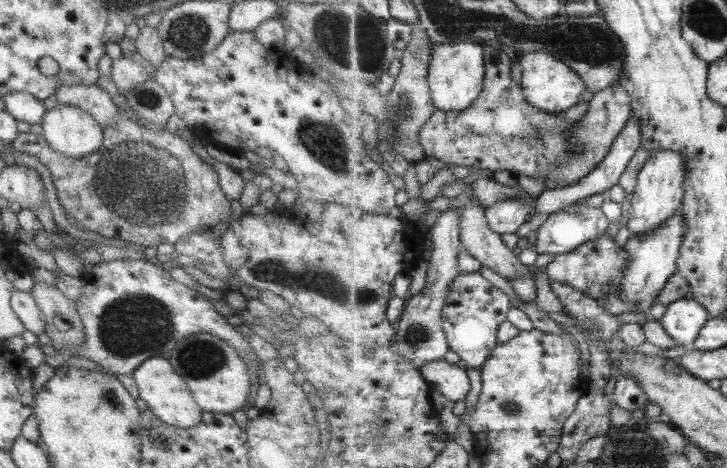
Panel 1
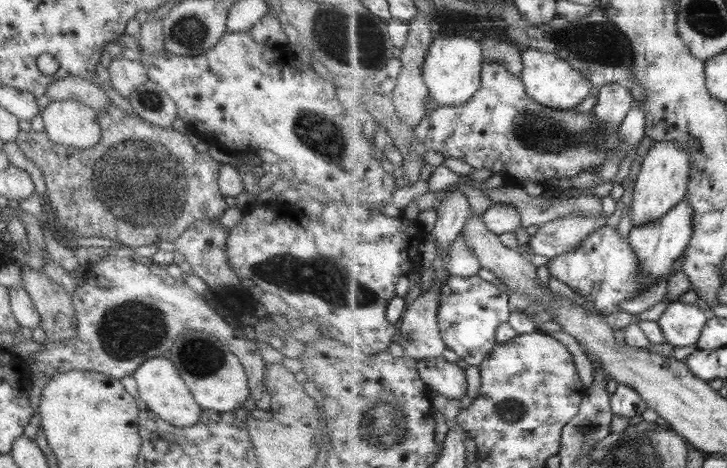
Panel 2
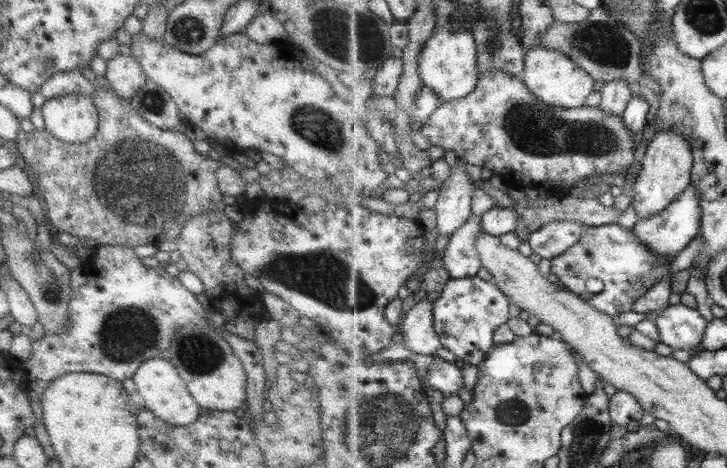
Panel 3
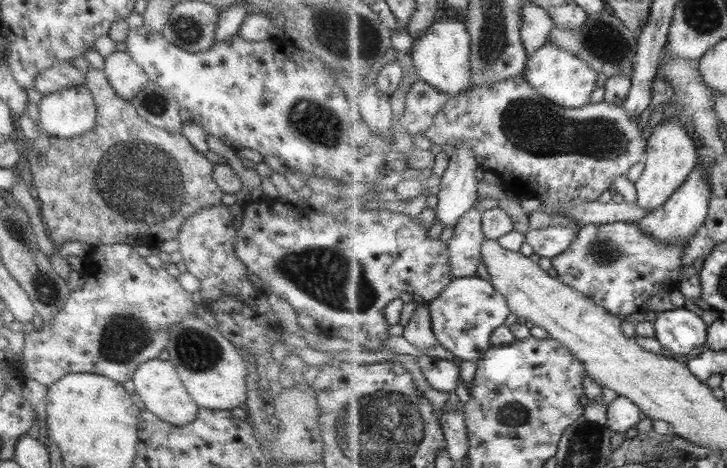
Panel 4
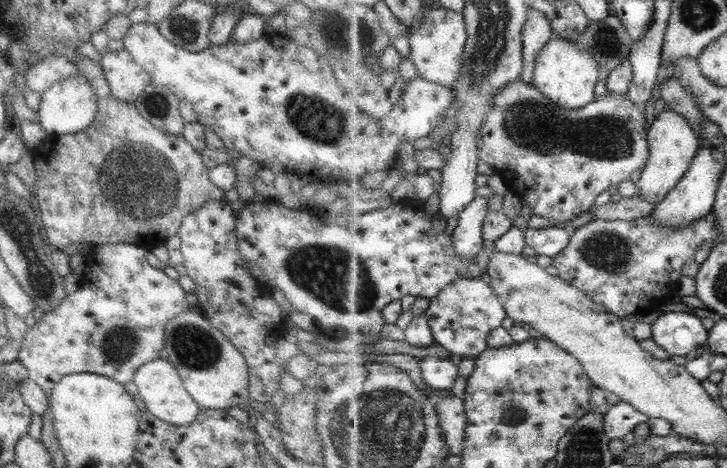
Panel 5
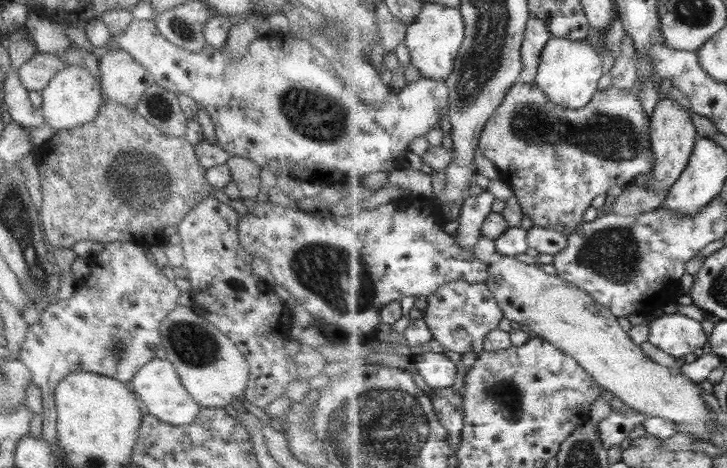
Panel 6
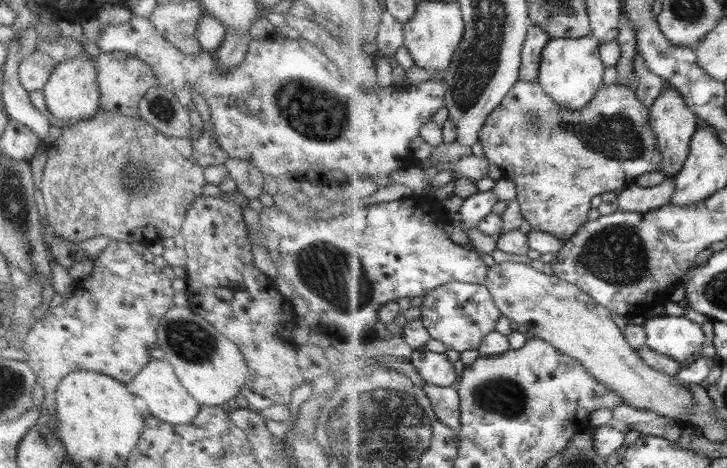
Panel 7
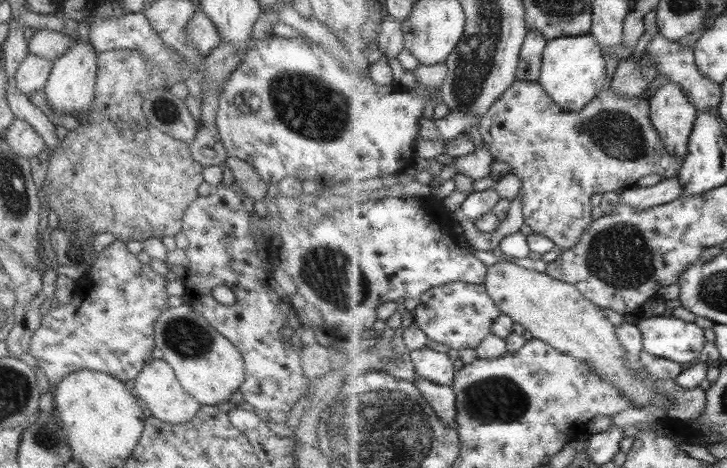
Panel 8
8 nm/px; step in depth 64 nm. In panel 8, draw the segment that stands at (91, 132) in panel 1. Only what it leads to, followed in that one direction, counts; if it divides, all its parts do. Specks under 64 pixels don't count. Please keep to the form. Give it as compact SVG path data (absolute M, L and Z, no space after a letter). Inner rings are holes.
M76 36L76 42L72 44L69 51L53 60L53 67L49 72L42 91L49 100L49 105L58 114L78 114L78 118L87 115L87 108L93 102L93 88L96 80L96 56L89 44L81 42Z

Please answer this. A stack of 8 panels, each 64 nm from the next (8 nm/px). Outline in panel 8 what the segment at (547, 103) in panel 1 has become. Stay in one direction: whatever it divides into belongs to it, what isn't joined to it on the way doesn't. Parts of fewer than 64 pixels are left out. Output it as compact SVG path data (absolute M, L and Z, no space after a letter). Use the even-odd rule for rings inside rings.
M592 34L548 40L539 82L563 110L581 112L609 85L608 62L603 58L601 48Z

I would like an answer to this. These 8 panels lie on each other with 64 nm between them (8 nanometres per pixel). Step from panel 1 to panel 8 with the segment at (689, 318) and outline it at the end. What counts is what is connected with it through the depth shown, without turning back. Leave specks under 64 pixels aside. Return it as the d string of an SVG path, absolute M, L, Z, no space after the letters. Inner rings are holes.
M663 315L640 318L638 327L643 333L644 350L657 357L667 358L689 366L705 348L705 330L695 322Z

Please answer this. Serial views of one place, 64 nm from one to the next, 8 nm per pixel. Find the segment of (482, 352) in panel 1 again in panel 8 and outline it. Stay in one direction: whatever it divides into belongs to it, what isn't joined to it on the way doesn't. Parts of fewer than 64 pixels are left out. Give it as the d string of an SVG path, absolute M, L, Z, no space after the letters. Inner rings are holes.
M461 281L436 286L423 293L412 312L414 322L425 331L431 341L440 342L457 351L481 346L481 341L492 333L493 325L501 315L500 307L489 296L484 284L467 284Z

